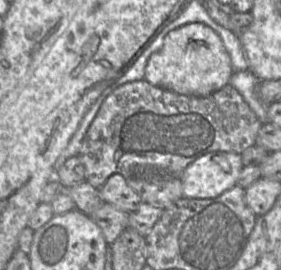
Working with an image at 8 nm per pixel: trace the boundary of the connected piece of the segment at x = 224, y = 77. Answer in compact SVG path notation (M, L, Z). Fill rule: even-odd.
M193 22L171 30L162 47L151 54L144 79L154 86L189 96L209 96L226 86L233 73L230 56L220 36L209 26Z

